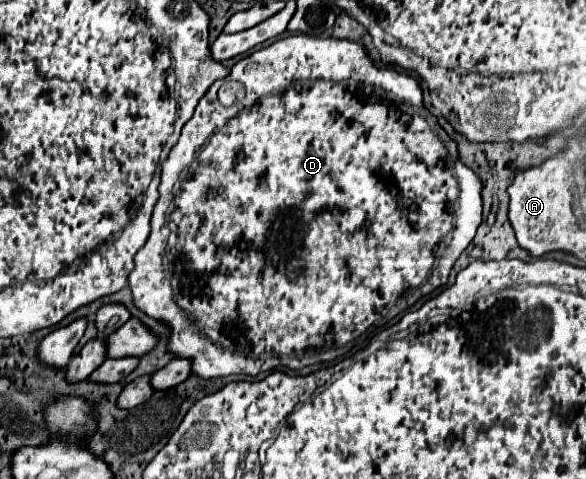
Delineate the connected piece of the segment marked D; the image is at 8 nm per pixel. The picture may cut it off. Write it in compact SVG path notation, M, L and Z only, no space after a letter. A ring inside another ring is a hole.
M295 34L289 38L281 38L261 50L255 50L247 58L239 60L227 78L214 82L211 90L199 100L193 118L183 126L177 146L173 146L167 162L163 164L159 200L155 204L153 218L151 218L151 236L149 236L147 244L135 254L135 268L129 276L133 304L147 316L151 316L159 322L165 322L171 328L167 352L171 352L173 358L191 360L191 374L195 374L203 380L211 380L217 376L231 376L231 374L257 376L259 372L269 372L269 370L275 370L277 366L285 366L289 370L301 370L305 366L329 362L329 360L343 356L347 352L345 348L355 338L359 338L369 326L373 326L377 320L381 320L385 316L385 312L397 300L399 300L399 310L405 310L405 308L413 306L419 298L431 294L435 288L447 284L449 272L451 272L455 260L471 244L471 240L477 232L477 226L481 224L481 180L471 168L467 168L459 160L457 152L449 152L449 148L445 146L441 136L431 126L427 114L429 112L423 104L423 92L415 78L411 78L407 74L399 74L397 70L377 68L373 64L373 60L367 56L363 44L339 40L339 38L315 38L309 34ZM225 82L241 82L245 86L245 102L241 108L239 106L225 108L219 102L217 93ZM185 158L187 160L195 158L195 162L189 162L191 166L189 164L183 166ZM183 168L187 168L187 172L191 172L191 179L186 179L181 186L181 191L175 192L175 206L171 206L171 218L167 218L167 210L173 202L173 186L175 186L179 174L183 172ZM365 214L373 214L373 222L365 222L365 218L367 218ZM167 224L171 228L171 234L169 234ZM239 328L241 328L239 338L231 338L229 344L217 342L221 338L221 332L225 332L229 336L231 332L237 332Z

